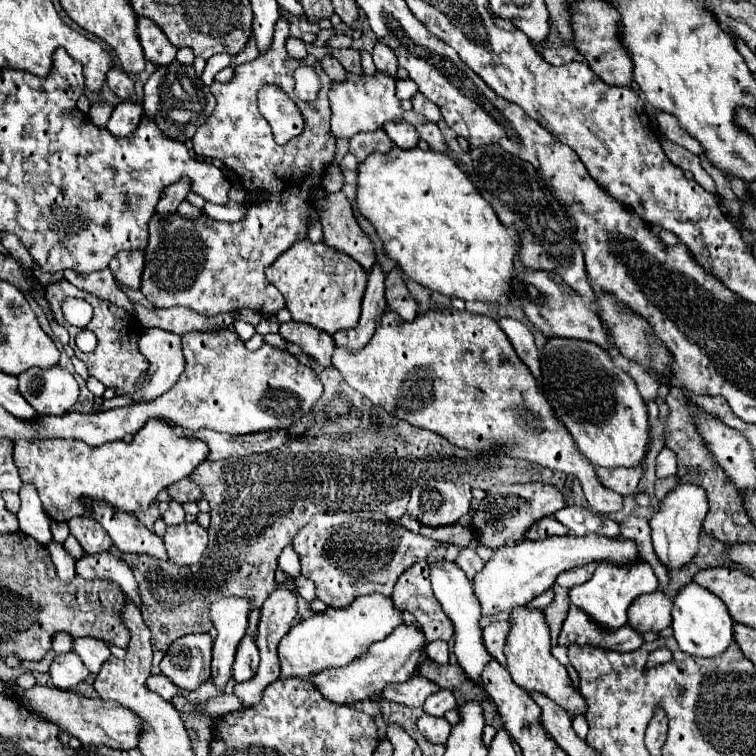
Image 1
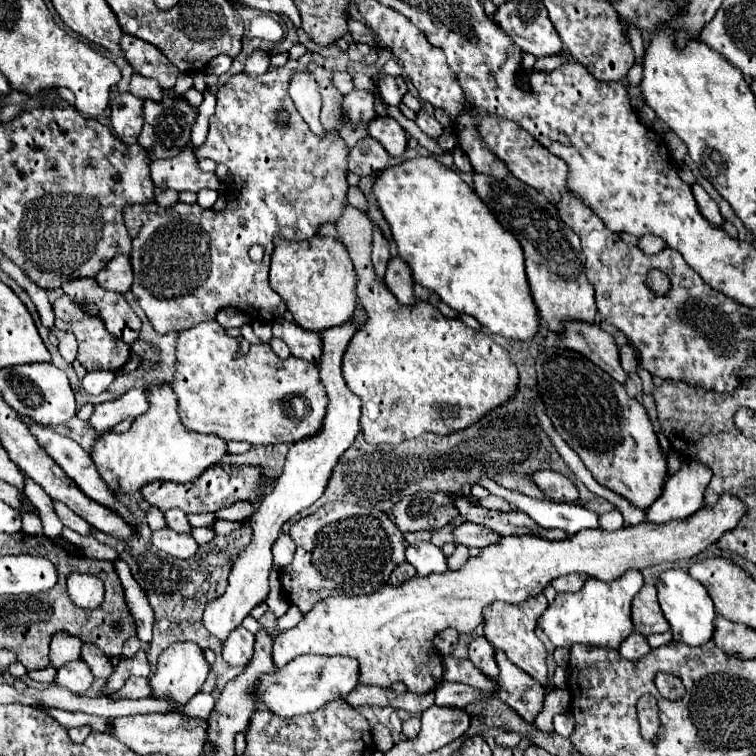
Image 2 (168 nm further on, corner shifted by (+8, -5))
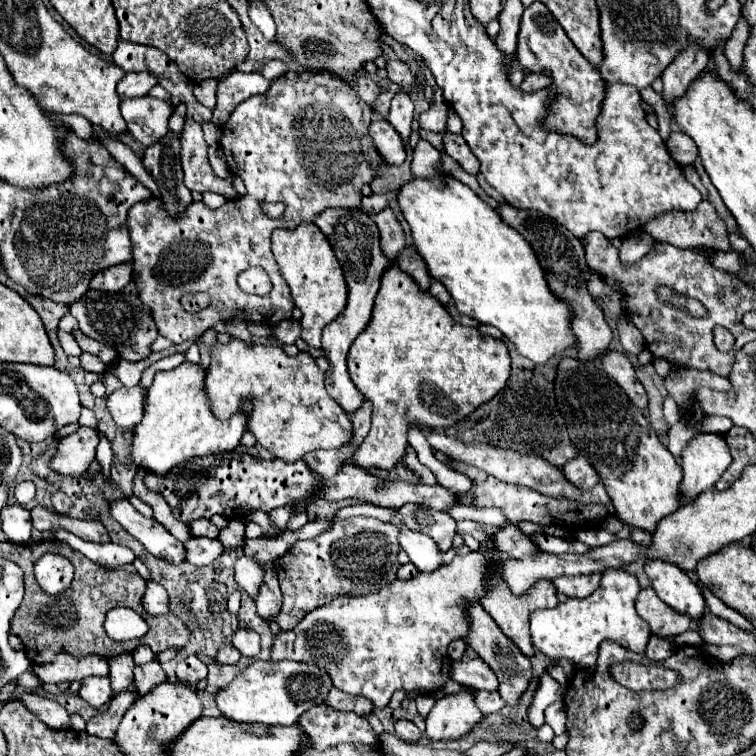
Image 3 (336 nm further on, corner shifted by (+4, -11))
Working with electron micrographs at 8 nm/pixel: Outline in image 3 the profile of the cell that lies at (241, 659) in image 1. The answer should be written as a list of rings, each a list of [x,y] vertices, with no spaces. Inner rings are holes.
[[[238,628],[232,636],[232,644],[248,658],[256,658],[260,652],[260,636],[250,628]]]

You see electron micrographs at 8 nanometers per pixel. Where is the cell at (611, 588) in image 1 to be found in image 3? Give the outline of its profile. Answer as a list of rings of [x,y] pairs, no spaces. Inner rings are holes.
[[[606,570],[600,586],[586,598],[568,598],[554,608],[540,608],[532,612],[532,644],[548,658],[568,658],[576,668],[592,674],[596,666],[598,646],[602,640],[614,640],[624,648],[644,654],[650,638],[650,628],[640,620],[634,608],[634,600],[640,592],[636,576],[624,570]]]

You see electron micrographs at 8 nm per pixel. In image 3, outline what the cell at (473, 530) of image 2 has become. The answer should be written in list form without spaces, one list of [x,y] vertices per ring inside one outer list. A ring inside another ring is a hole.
[[[506,526],[498,532],[498,536],[494,538],[496,548],[500,554],[506,554],[508,558],[524,558],[524,556],[534,556],[540,550],[536,548],[536,544],[532,544],[530,536],[524,534],[520,528],[516,526]]]

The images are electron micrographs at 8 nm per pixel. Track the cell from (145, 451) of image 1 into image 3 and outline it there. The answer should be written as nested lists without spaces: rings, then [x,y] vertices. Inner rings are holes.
[[[182,362],[180,366],[168,372],[156,372],[154,384],[148,390],[144,418],[134,428],[132,438],[132,462],[152,470],[156,474],[166,474],[174,466],[182,464],[192,456],[216,454],[222,450],[234,450],[240,444],[240,438],[246,430],[248,412],[252,402],[244,400],[240,412],[230,416],[226,422],[212,416],[208,394],[204,390],[206,368],[192,362]]]

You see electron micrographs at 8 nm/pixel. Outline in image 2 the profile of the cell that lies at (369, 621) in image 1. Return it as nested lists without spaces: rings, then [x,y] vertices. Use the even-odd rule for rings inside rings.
[[[724,494],[720,496],[718,504],[714,508],[702,508],[698,514],[694,514],[688,520],[668,522],[662,526],[656,524],[640,524],[640,526],[626,526],[616,532],[606,532],[602,528],[598,530],[580,530],[574,536],[566,540],[544,540],[538,536],[506,536],[500,538],[496,546],[482,548],[476,558],[470,558],[460,570],[448,570],[446,574],[432,574],[428,578],[412,578],[410,582],[404,582],[402,586],[386,584],[378,592],[372,592],[368,596],[332,596],[324,602],[316,604],[298,626],[280,632],[274,638],[274,664],[286,666],[292,662],[292,658],[300,654],[320,654],[320,656],[350,656],[360,662],[360,684],[366,686],[390,686],[392,682],[404,682],[408,690],[424,694],[434,690],[442,682],[442,658],[440,652],[432,646],[432,638],[444,630],[454,628],[458,632],[474,632],[478,626],[484,624],[484,606],[492,602],[508,602],[508,604],[520,604],[536,594],[540,594],[554,578],[580,572],[588,574],[592,578],[610,582],[624,574],[626,570],[644,570],[650,566],[666,564],[666,562],[678,562],[688,560],[700,554],[704,548],[714,544],[726,530],[732,530],[732,526],[738,524],[740,516],[744,514],[744,504],[738,502],[738,498]]]

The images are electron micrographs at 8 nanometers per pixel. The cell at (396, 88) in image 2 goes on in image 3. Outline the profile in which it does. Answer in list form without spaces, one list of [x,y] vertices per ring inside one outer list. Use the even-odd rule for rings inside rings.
[[[400,90],[392,100],[392,108],[390,108],[390,114],[386,120],[394,126],[394,130],[400,134],[404,144],[408,144],[408,138],[410,138],[412,116],[414,116],[414,104],[412,104],[410,96]]]

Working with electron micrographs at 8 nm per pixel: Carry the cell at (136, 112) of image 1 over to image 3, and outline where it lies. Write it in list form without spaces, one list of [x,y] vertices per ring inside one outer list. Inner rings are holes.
[[[140,96],[122,102],[122,116],[128,124],[128,132],[144,146],[152,146],[158,144],[162,136],[168,132],[172,108],[164,100]]]

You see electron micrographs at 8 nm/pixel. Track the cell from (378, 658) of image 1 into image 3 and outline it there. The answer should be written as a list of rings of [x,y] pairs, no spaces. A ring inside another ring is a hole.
[[[256,660],[246,666],[226,688],[216,696],[216,706],[224,718],[244,724],[266,724],[266,726],[292,726],[302,712],[322,704],[332,688],[332,680],[326,672],[320,674],[320,668],[314,664],[302,662],[272,662]]]

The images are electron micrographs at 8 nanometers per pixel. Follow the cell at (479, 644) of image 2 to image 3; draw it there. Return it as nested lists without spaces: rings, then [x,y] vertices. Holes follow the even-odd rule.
[[[480,658],[454,662],[450,678],[462,686],[472,686],[476,690],[498,690],[498,680],[494,672]]]

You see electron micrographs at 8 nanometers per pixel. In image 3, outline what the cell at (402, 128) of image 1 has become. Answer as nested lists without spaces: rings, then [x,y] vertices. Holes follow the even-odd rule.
[[[374,120],[370,124],[370,136],[374,140],[374,146],[382,160],[388,160],[388,164],[402,164],[406,158],[406,150],[402,144],[400,134],[386,122],[386,120]]]

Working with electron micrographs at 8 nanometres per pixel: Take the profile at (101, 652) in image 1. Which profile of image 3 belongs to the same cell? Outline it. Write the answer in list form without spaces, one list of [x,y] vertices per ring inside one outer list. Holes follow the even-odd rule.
[[[122,654],[122,656],[110,658],[110,680],[112,680],[112,688],[116,692],[126,690],[132,684],[132,676],[134,676],[132,654]]]

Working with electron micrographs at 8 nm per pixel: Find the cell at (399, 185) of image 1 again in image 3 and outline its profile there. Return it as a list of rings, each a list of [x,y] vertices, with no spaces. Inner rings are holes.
[[[448,174],[426,180],[412,180],[400,188],[398,204],[412,228],[414,246],[426,260],[430,276],[448,288],[456,302],[456,308],[462,314],[472,316],[482,324],[496,326],[522,356],[530,358],[536,364],[546,364],[552,356],[576,344],[576,336],[570,332],[572,308],[552,296],[546,274],[540,268],[540,262],[532,252],[528,240],[524,240],[524,236],[520,236],[520,232],[516,232],[512,226],[504,224],[500,214],[490,208],[480,196],[476,196],[466,184]]]

